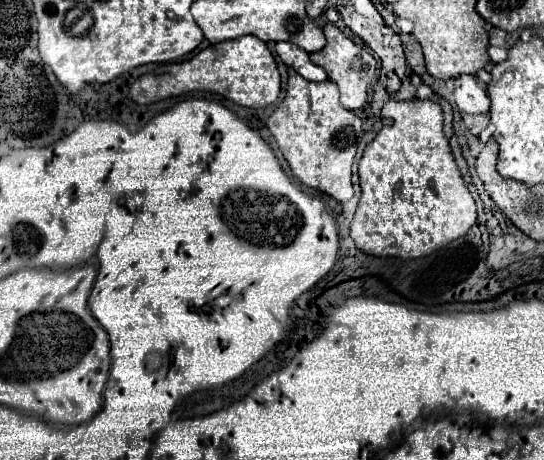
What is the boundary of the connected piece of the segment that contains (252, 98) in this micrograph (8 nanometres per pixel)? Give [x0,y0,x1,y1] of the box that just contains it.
[130,36,280,108]

